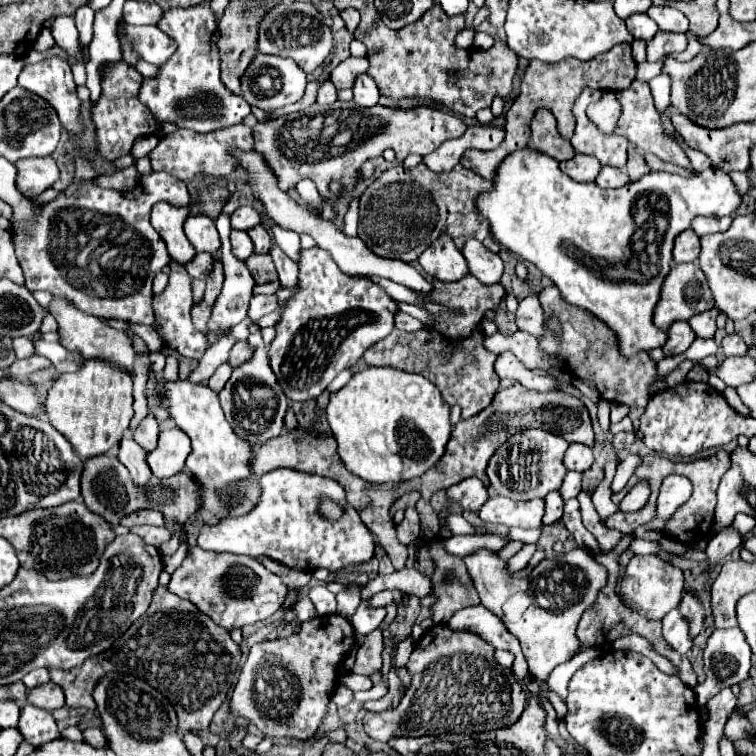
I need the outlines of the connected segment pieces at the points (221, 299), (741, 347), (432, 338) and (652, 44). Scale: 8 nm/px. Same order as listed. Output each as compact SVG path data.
M220 214L218 220L216 220L216 226L218 226L218 232L220 232L220 238L222 238L222 248L220 248L220 262L224 266L224 286L222 286L222 292L218 294L216 298L216 306L212 306L212 318L208 320L208 334L206 334L206 340L208 340L208 348L214 346L222 336L224 336L224 330L230 330L232 326L236 326L238 322L242 322L246 318L246 310L248 310L248 300L252 296L252 288L254 288L254 278L250 276L248 268L244 262L236 260L230 252L230 242L228 242L228 234L230 234L230 218L226 214Z
M730 334L722 340L722 348L726 356L744 356L748 352L748 346L744 344L744 340L738 334Z
M466 274L462 280L448 282L448 284L434 280L432 286L434 286L434 292L432 294L420 294L424 298L424 302L434 302L434 304L440 304L440 306L458 310L460 314L432 314L432 312L428 312L428 316L432 318L432 324L426 324L422 330L418 330L414 334L408 334L408 332L402 332L402 330L394 330L384 340L372 344L364 352L362 362L366 366L396 366L396 368L406 370L406 372L424 374L428 380L432 380L436 384L436 388L440 390L442 398L450 406L460 406L462 408L462 418L470 418L470 416L482 412L492 402L492 398L494 398L494 394L498 390L498 384L500 384L500 378L498 378L498 374L494 370L494 364L498 360L498 354L486 350L486 346L484 346L484 334L478 328L478 324L484 318L484 314L486 314L488 308L498 308L500 306L500 302L506 296L506 288L502 284L484 286L472 274Z
M658 30L654 38L648 40L648 48L646 48L646 60L648 62L658 62L668 54L674 52L684 52L686 50L686 36L676 32L676 34L668 34Z

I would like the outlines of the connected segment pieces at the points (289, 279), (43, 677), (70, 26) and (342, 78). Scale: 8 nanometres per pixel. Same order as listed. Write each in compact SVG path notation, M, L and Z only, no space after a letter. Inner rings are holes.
M278 246L270 250L270 256L274 260L274 266L278 270L278 280L282 288L294 288L298 284L298 264L288 258Z
M36 668L36 670L28 672L22 682L26 684L28 690L32 690L32 688L36 688L36 686L40 686L40 684L46 684L48 680L50 680L50 672L48 672L46 668Z
M58 16L54 26L52 26L52 36L56 44L70 56L78 58L80 52L80 40L78 40L78 30L74 18L70 16Z
M350 56L348 60L340 62L332 74L330 74L330 80L332 84L338 88L338 90L344 90L344 88L350 88L352 82L354 82L354 76L358 72L366 72L368 70L368 60L366 58L354 58Z

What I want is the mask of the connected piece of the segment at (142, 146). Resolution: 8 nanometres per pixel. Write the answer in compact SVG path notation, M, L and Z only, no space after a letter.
M156 134L138 138L138 140L132 144L132 150L130 150L130 154L134 156L134 162L136 162L138 158L142 158L142 156L148 156L150 150L154 150L154 146L158 144L158 140L160 140L160 138L158 138Z

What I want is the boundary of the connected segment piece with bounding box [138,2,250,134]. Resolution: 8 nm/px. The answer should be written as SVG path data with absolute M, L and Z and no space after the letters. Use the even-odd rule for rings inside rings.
M200 2L200 6L190 8L170 8L162 14L158 28L178 44L178 50L158 68L156 76L144 78L140 86L138 98L148 106L152 116L156 116L156 122L170 122L200 134L240 124L250 114L250 106L242 96L232 94L220 80L220 54L216 44L220 28L210 2Z

